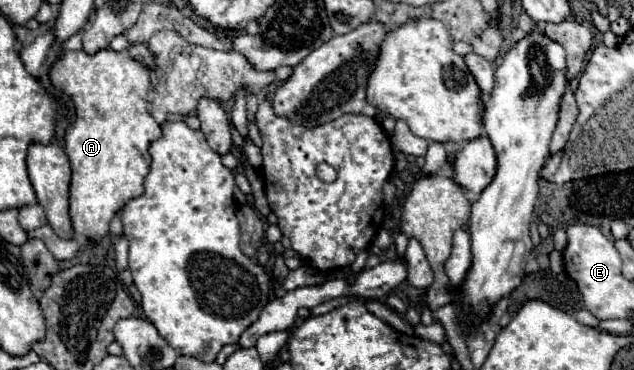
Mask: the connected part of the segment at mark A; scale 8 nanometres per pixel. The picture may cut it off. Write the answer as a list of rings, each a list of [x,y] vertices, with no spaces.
[[[113,49],[95,55],[65,51],[49,71],[51,83],[61,89],[75,105],[75,123],[67,129],[65,151],[73,167],[71,179],[71,221],[75,233],[99,241],[113,215],[129,199],[143,193],[143,179],[149,171],[149,143],[161,137],[159,123],[149,113],[147,95],[151,91],[149,67]]]

